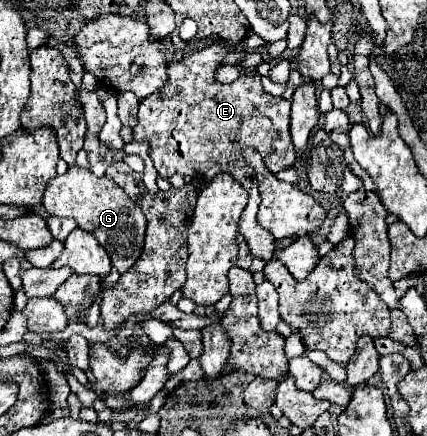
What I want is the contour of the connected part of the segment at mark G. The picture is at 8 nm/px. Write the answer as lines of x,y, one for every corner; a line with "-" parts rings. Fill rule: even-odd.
69,166
65,174
49,180
43,196
43,208
51,216
73,218
79,224
79,228
93,234
111,256
111,264
121,274
127,272
141,254
147,224
145,216
141,208
125,192
121,192
121,188
117,188
117,184
113,184
113,180
109,180
107,176
99,178
87,168

